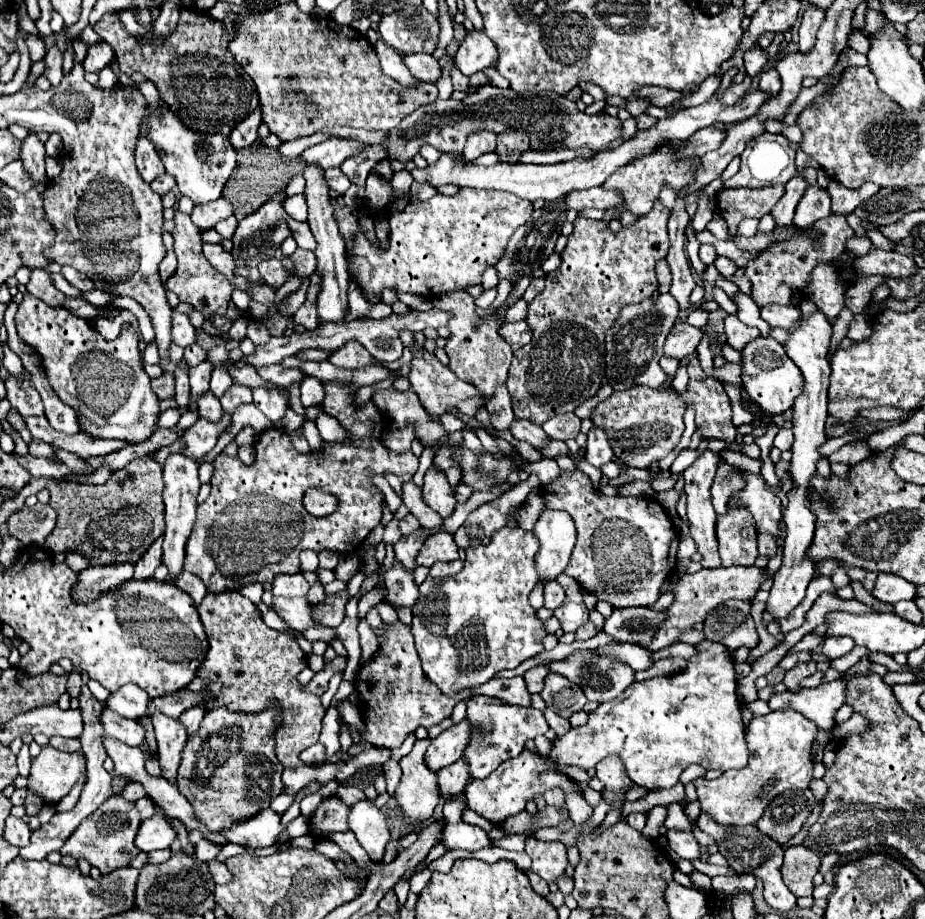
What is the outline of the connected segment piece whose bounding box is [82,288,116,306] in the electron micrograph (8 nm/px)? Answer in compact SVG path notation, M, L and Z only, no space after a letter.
M97 288L89 292L82 292L82 294L85 300L95 306L102 306L116 297L114 295L109 294L105 290L99 290Z

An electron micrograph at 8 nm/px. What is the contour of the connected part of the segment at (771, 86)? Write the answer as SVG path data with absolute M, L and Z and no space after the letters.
M769 68L769 70L765 70L765 72L761 74L759 88L761 88L761 92L765 90L765 92L771 94L771 96L775 96L775 94L781 90L781 80L779 80L779 74L777 74L775 68Z

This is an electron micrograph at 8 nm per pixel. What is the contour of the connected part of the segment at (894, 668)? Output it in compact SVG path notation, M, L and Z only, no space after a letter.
M873 652L869 657L871 663L877 663L887 668L889 672L905 672L905 666L897 664L891 655L884 652Z

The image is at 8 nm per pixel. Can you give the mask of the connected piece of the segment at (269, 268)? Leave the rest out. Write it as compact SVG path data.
M267 258L263 260L259 266L259 272L261 272L261 278L271 286L271 288L279 288L285 284L285 268L279 264L277 258Z

